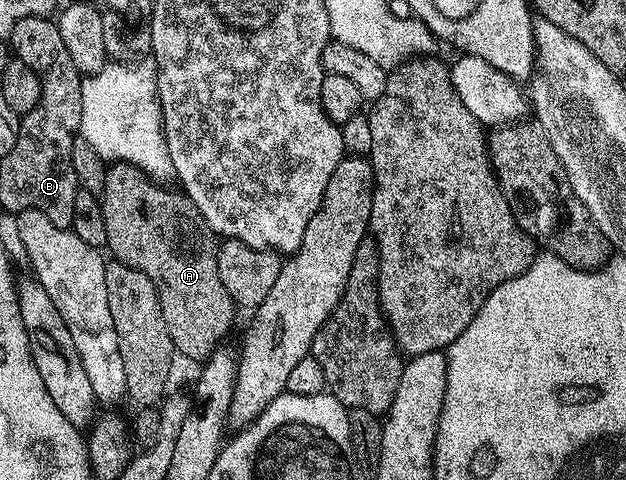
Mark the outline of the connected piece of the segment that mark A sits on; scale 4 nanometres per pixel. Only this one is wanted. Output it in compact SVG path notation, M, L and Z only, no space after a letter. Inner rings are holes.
M127 161L112 162L105 170L105 178L103 179L103 191L99 194L101 206L103 207L103 219L107 223L107 249L113 252L112 256L118 261L122 261L124 265L135 267L139 271L143 271L143 275L147 275L151 279L151 283L155 283L155 291L159 295L159 307L163 311L163 323L167 323L167 335L171 335L171 343L174 350L178 354L181 353L185 357L190 357L196 363L204 362L205 358L210 357L224 341L225 335L229 328L233 325L233 312L235 306L231 295L227 295L227 287L223 287L223 283L219 283L219 263L217 262L217 246L219 244L218 234L213 232L213 228L207 223L207 219L203 219L203 215L199 211L199 207L195 207L195 203L180 188L168 189L170 186L165 183L158 183L152 177L149 177L139 167L132 165Z

